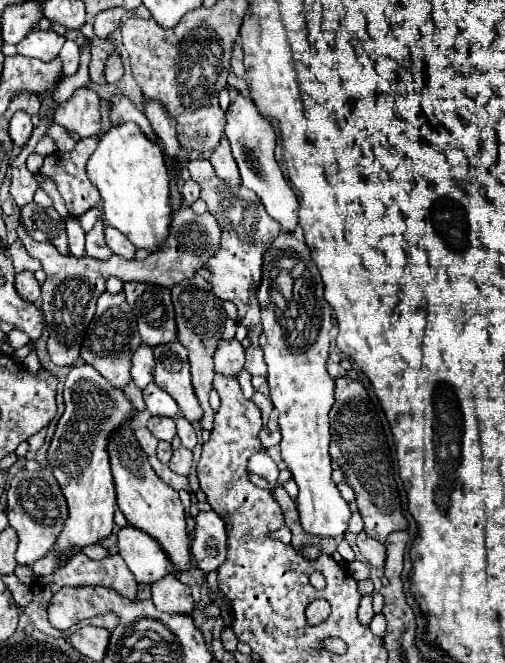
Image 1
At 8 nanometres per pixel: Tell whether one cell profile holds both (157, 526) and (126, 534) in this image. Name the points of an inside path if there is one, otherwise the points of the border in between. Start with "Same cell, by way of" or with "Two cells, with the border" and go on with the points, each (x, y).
Two cells, with the border (129, 525), (141, 529), (141, 531), (151, 535), (152, 538), (157, 539), (179, 573)

